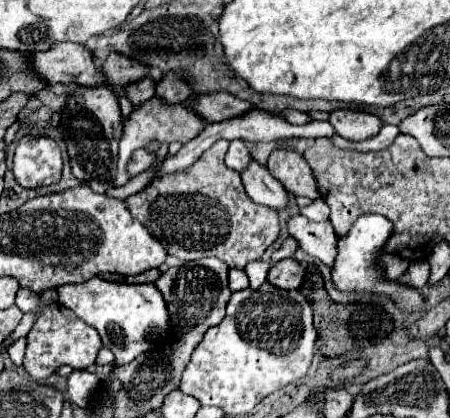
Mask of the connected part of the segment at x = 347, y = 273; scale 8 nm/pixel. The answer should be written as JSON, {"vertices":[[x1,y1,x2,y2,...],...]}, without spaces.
{"vertices":[[363,215,359,217,349,233,339,239,339,255,333,265,333,279,341,291,353,291,353,289,369,289,381,295,387,295,397,301,401,311,417,311,423,307,423,295,399,281,389,281,383,275,383,269,375,267,375,261,381,257,381,249,389,235,393,233,393,223,387,221,381,215]]}

